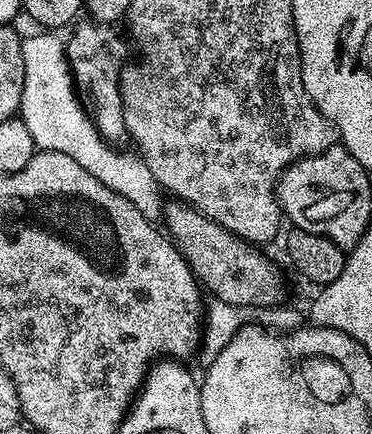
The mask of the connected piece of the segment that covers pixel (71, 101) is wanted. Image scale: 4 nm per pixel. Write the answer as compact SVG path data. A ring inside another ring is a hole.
M37 30L34 36L26 35L22 39L23 98L19 119L31 132L38 150L67 154L67 158L79 162L79 166L97 178L103 186L130 200L135 210L139 210L139 214L143 214L146 220L156 221L156 216L158 219L163 212L162 189L157 187L157 180L151 170L147 170L140 155L128 156L125 152L116 152L113 149L116 147L106 143L97 131L73 83L73 73L69 71L69 60L65 56L66 41L57 36L60 35L49 30Z

